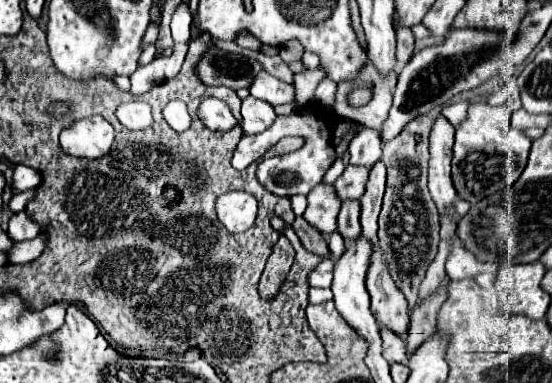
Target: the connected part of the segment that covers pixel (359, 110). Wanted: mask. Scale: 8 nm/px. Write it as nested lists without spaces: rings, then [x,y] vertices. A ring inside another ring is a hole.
[[[368,62],[366,70],[362,70],[362,76],[358,76],[360,82],[342,82],[338,84],[338,96],[336,96],[336,104],[334,104],[334,114],[338,114],[338,118],[346,118],[346,120],[354,120],[362,126],[368,128],[382,128],[384,118],[388,116],[388,110],[392,106],[392,90],[394,90],[394,82],[396,82],[396,74],[390,78],[382,78],[374,66]],[[368,84],[372,88],[372,98],[368,104],[364,106],[350,106],[348,102],[348,92],[352,92],[354,88],[360,88]]]

